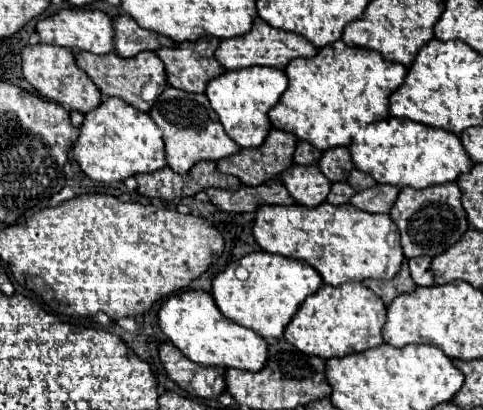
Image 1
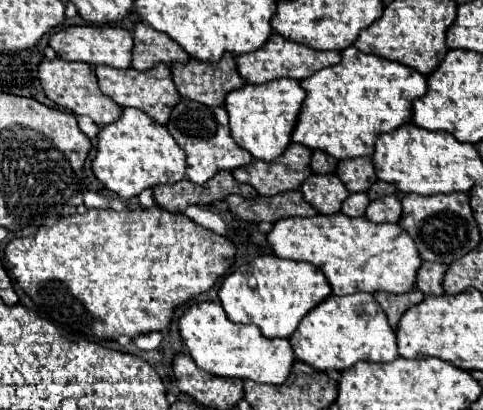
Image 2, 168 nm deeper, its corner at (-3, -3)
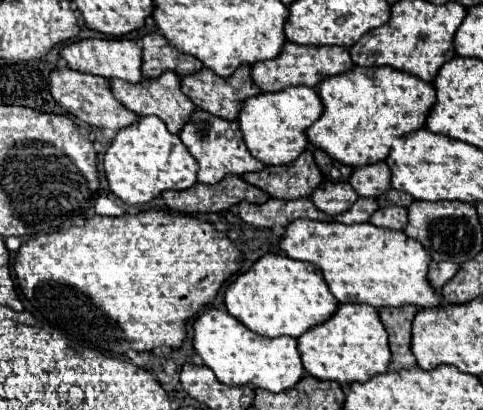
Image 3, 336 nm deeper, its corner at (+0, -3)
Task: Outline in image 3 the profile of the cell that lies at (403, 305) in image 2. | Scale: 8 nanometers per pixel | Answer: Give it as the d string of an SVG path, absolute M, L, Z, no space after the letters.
M404 305L404 307L382 307L380 319L390 335L390 351L392 363L390 369L398 371L404 367L416 367L416 359L410 351L410 327L418 307Z

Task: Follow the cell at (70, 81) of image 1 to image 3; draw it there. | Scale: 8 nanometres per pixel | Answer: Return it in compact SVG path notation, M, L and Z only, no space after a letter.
M54 69L50 73L50 93L56 99L56 103L70 114L76 116L80 121L92 125L92 127L100 127L100 129L122 129L130 123L134 123L138 119L136 113L132 113L130 109L126 109L122 103L118 103L108 87L108 79L98 77L98 75L90 75L90 73L82 73L82 71L74 71L74 69Z

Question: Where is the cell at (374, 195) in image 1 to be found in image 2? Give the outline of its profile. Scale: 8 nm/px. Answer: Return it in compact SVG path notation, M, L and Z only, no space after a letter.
M383 197L383 199L371 201L365 215L373 223L399 223L401 201L399 201L399 197Z

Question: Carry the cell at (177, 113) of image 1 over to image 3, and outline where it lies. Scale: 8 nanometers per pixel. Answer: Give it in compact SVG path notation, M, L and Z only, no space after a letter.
M196 109L194 115L186 121L180 131L180 141L186 145L190 155L198 161L198 183L218 183L224 175L244 175L250 171L260 171L264 167L262 161L252 157L248 147L242 143L242 133L238 131L236 121L228 121L216 115L210 115L202 109Z

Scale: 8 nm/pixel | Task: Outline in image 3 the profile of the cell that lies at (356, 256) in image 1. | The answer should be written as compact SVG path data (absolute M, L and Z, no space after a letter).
M296 219L286 225L280 249L296 261L316 265L332 295L340 303L368 303L372 307L438 307L440 301L430 287L426 273L430 255L414 239L402 231L380 229L372 223L344 225L338 221Z

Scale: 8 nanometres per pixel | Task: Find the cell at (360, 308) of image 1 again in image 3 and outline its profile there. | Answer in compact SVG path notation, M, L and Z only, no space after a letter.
M340 303L336 313L298 337L298 351L304 369L318 379L334 379L338 383L362 383L376 373L386 373L390 365L388 333L378 317L378 311L366 303Z

